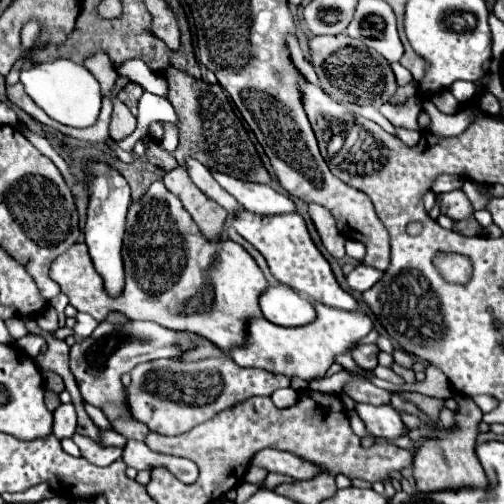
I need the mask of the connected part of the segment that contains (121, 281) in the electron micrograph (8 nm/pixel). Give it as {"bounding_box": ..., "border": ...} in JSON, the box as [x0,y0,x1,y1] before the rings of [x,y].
{"bounding_box":[85,164,131,296],"border":[[[105,164],[91,166],[93,180],[91,180],[91,196],[89,196],[89,210],[87,210],[87,224],[85,224],[85,242],[89,246],[91,260],[95,270],[103,278],[103,288],[109,296],[119,296],[125,288],[125,266],[121,258],[123,250],[123,234],[125,234],[125,216],[131,206],[129,184],[127,180],[115,170]]]}

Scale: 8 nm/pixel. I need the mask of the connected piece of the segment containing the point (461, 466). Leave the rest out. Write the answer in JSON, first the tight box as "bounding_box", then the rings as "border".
{"bounding_box":[413,394,489,492],"border":[[[457,394],[455,396],[457,404],[459,404],[459,412],[455,414],[455,428],[449,432],[449,434],[435,434],[431,432],[429,436],[435,436],[435,440],[429,440],[425,444],[421,444],[415,452],[415,464],[413,464],[413,476],[415,476],[415,482],[417,482],[417,488],[421,492],[437,492],[437,490],[457,490],[457,488],[481,488],[481,486],[489,486],[487,478],[485,478],[485,472],[481,470],[481,464],[477,462],[477,456],[475,456],[475,436],[477,436],[477,422],[481,420],[483,412],[479,410],[479,406],[469,398],[469,396],[461,396]]]}

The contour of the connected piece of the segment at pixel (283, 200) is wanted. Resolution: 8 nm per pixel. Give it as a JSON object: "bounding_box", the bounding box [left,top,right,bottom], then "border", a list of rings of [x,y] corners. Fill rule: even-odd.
{"bounding_box":[213,174,297,216],"border":[[[213,174],[215,180],[249,212],[257,216],[275,216],[275,214],[291,214],[297,212],[295,202],[273,190],[267,184],[253,184],[253,182],[241,182],[227,174]]]}

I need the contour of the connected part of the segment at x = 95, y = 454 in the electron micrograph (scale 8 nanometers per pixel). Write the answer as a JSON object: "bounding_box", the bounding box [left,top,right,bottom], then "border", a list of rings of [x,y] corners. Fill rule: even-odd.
{"bounding_box":[71,434,121,466],"border":[[[73,434],[71,436],[73,442],[79,446],[81,450],[81,456],[85,460],[89,460],[91,464],[97,464],[97,466],[109,466],[113,464],[115,460],[121,458],[121,448],[119,446],[101,446],[97,444],[95,440],[91,440],[89,436],[81,436],[81,434]]]}

